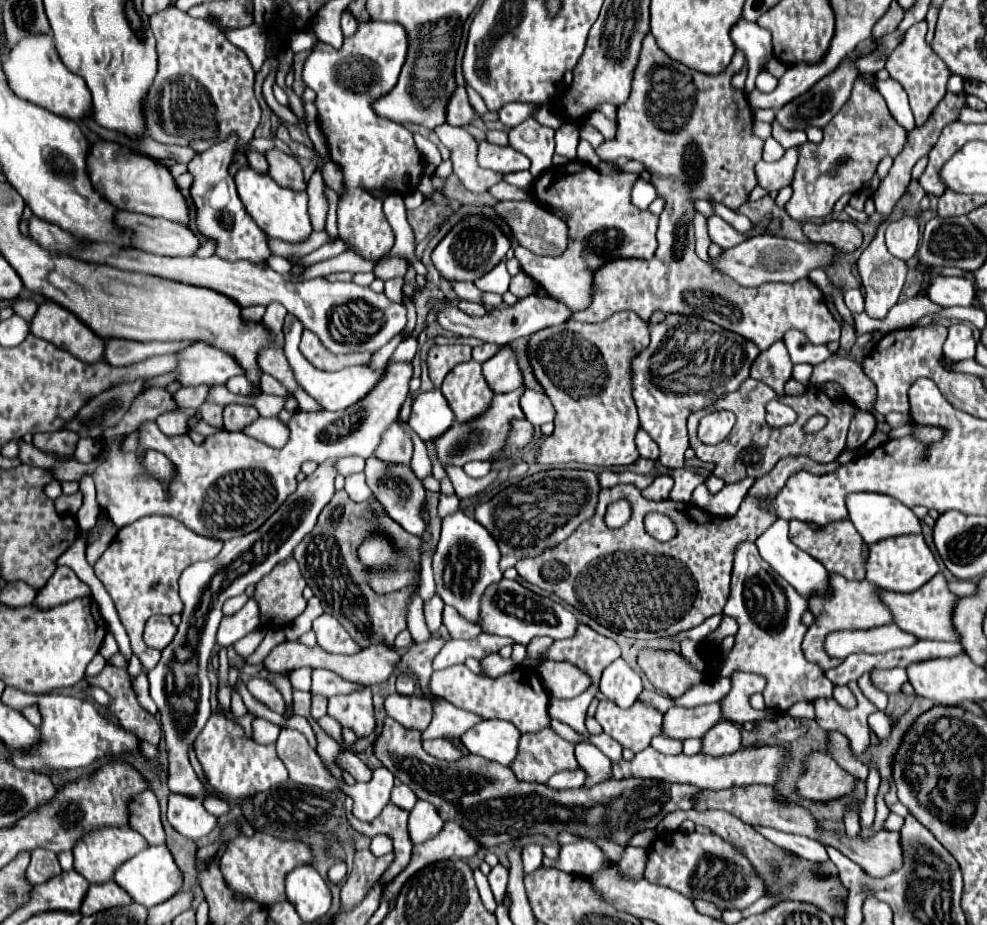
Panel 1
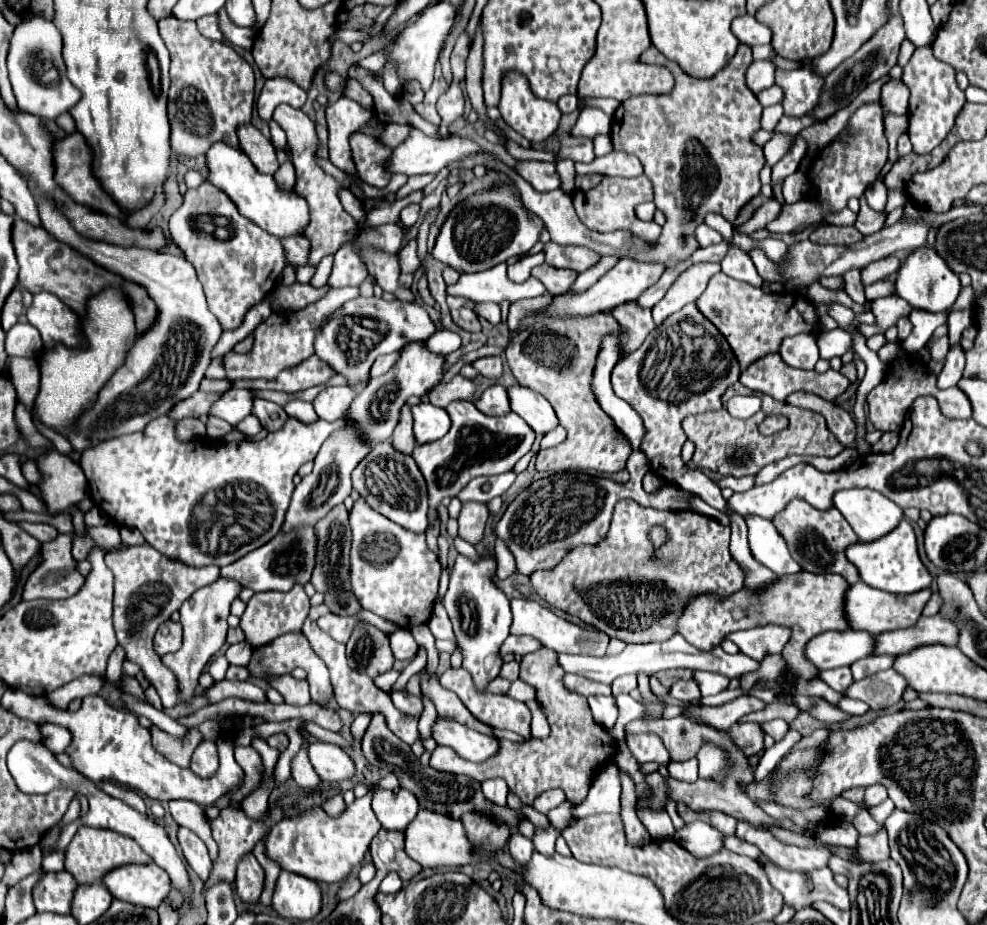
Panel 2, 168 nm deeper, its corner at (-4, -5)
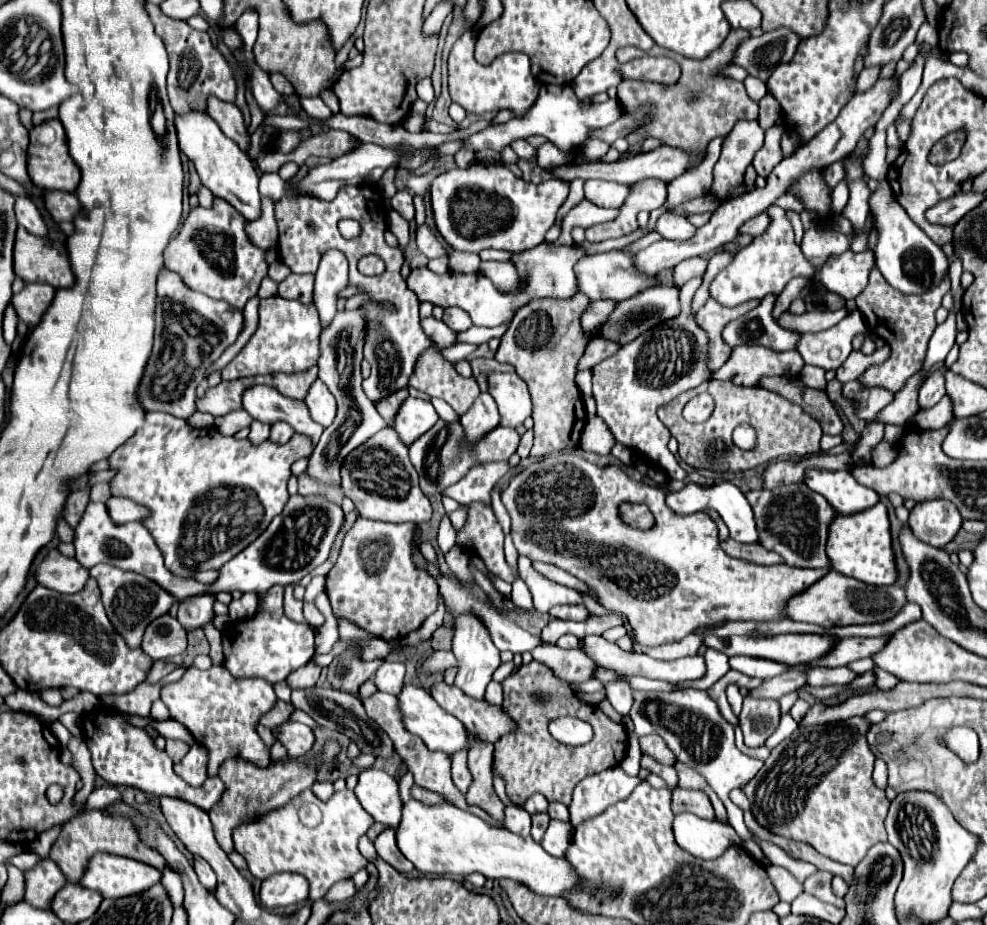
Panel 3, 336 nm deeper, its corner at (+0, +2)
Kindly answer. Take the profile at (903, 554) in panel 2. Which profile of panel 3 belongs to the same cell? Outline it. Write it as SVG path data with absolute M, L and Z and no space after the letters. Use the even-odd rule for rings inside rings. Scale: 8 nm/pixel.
M878 503L862 513L836 515L828 529L826 555L830 557L832 571L838 571L846 577L854 577L866 585L892 585L896 581L896 565L892 555L886 505Z

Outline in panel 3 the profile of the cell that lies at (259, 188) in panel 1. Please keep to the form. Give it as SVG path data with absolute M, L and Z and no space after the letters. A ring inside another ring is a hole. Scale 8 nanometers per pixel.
M188 111L176 115L176 131L180 151L196 165L196 171L202 179L202 185L208 187L214 197L228 201L236 211L240 211L246 219L260 217L260 193L258 193L258 173L242 149L234 141L230 141L216 121L210 119L204 111Z

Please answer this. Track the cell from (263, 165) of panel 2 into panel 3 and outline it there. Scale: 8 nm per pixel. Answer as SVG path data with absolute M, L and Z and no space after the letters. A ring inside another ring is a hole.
M208 97L206 111L218 123L218 127L222 129L222 133L226 137L230 137L232 141L236 141L242 151L248 151L250 137L248 137L248 131L244 127L242 113L240 113L240 109L234 103L218 101L218 97Z

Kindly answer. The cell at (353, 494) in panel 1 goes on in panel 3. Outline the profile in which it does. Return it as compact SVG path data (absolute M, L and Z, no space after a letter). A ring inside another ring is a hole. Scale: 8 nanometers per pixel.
M358 517L354 527L348 531L342 543L340 557L326 577L326 593L332 605L334 617L346 619L356 627L380 637L380 639L402 639L408 633L422 627L422 623L438 609L438 585L436 581L414 567L410 555L410 543L414 541L416 525L412 523L382 523Z

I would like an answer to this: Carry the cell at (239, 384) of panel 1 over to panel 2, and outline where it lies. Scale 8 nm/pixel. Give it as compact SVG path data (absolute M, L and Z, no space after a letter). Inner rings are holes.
M254 398L254 410L252 410L252 414L262 422L262 426L268 432L280 430L282 424L288 418L282 406L278 406L278 404L270 402L270 400L264 400L264 398Z

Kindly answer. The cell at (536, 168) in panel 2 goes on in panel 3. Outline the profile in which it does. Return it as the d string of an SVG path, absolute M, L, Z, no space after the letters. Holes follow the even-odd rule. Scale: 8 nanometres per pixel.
M660 147L656 151L648 151L648 153L642 153L634 159L628 159L628 161L614 161L614 163L588 163L588 165L578 165L578 167L558 167L552 171L554 177L558 179L566 179L566 181L572 181L576 177L582 177L582 179L606 179L606 181L618 181L618 183L636 183L636 181L642 181L642 179L648 179L648 177L654 177L654 179L662 179L664 183L672 183L676 177L680 177L682 173L686 173L694 163L702 161L708 153L702 151L702 153L684 153L684 149L674 149L674 147Z

